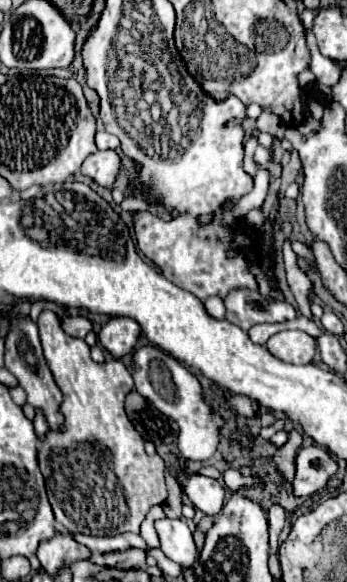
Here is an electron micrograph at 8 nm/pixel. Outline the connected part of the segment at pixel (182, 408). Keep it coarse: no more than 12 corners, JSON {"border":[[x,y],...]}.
{"border":[[155,345],[133,353],[137,393],[179,425],[183,457],[209,459],[223,419]]}

